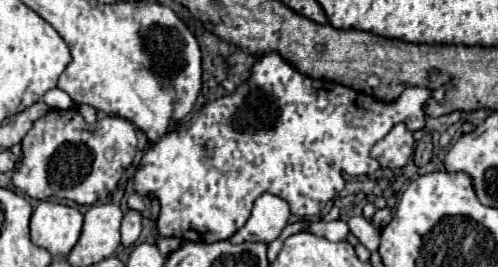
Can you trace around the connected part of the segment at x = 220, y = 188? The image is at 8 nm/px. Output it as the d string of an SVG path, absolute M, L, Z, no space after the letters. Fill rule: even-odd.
M266 53L262 57L258 57L252 65L252 73L248 77L248 81L244 81L234 93L226 95L226 97L220 97L216 101L208 101L198 113L192 115L192 119L184 125L180 125L176 131L170 131L166 133L156 145L152 145L142 161L140 161L140 167L134 175L134 189L136 193L140 195L150 195L154 193L158 199L160 199L160 219L158 219L158 233L164 235L164 237L178 237L178 239L186 239L186 241L202 241L202 243L216 243L216 241L224 241L224 239L230 239L238 229L244 227L244 223L248 221L250 213L252 213L252 205L254 201L262 195L262 193L274 193L274 195L282 195L284 201L288 201L290 205L290 211L292 215L300 217L300 219L308 219L308 217L316 217L320 215L320 211L324 209L324 205L328 201L332 201L346 185L346 179L344 179L344 173L348 175L370 175L370 173L376 173L380 169L378 161L374 161L370 157L370 149L374 147L374 143L378 143L396 123L406 123L406 127L416 133L416 131L422 131L426 129L426 115L424 115L424 105L428 103L428 99L436 99L438 102L443 102L444 89L426 89L426 87L408 87L396 101L378 101L362 91L354 91L346 85L340 85L340 83L326 83L326 81L320 81L320 79L312 79L312 77L306 77L302 75L298 69L294 69L286 59L282 59L278 53Z

